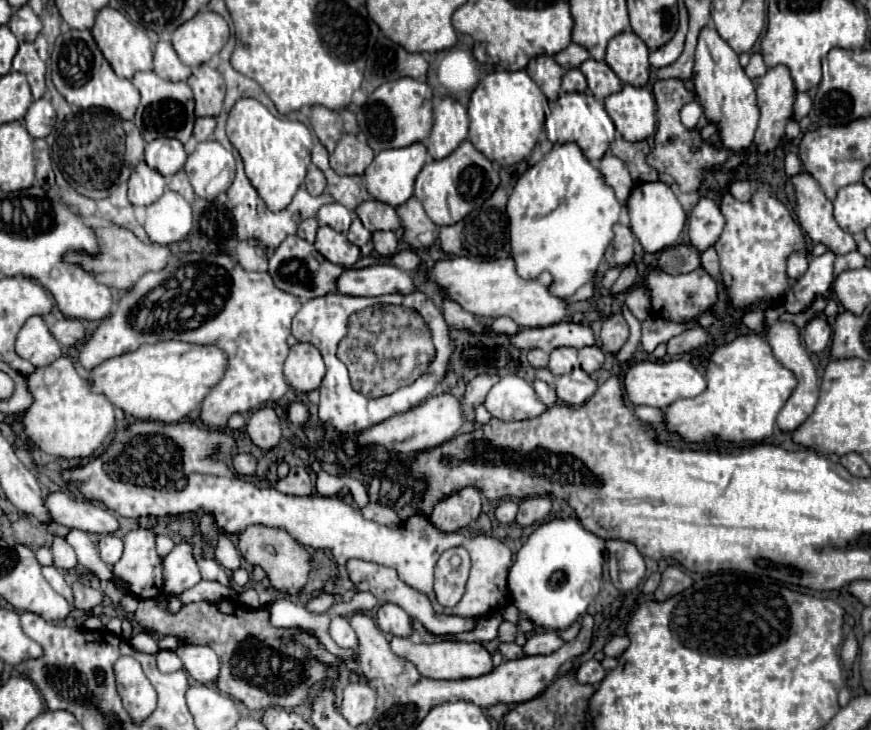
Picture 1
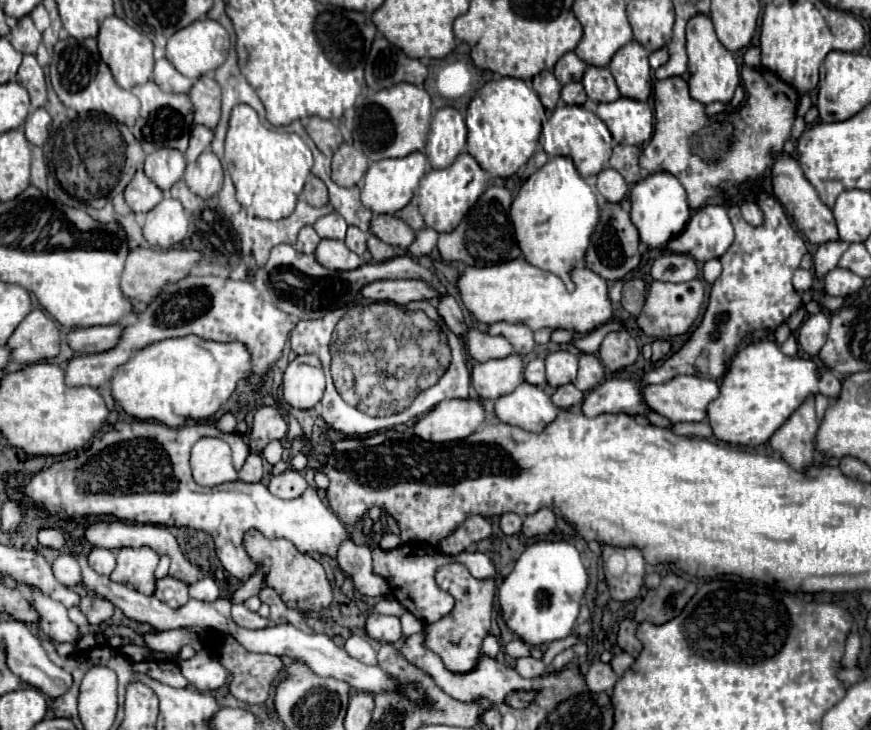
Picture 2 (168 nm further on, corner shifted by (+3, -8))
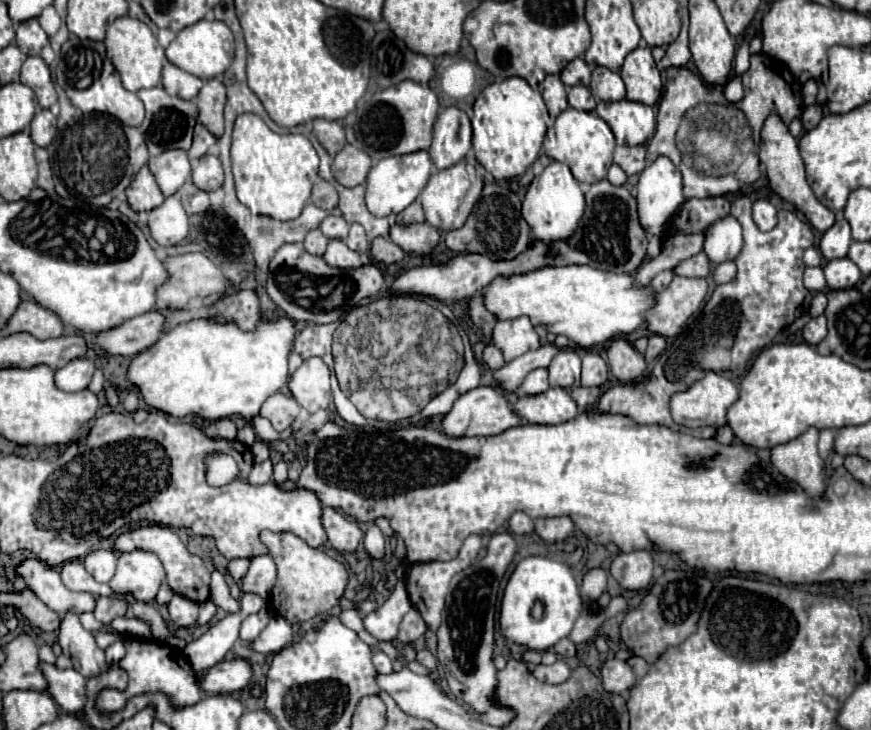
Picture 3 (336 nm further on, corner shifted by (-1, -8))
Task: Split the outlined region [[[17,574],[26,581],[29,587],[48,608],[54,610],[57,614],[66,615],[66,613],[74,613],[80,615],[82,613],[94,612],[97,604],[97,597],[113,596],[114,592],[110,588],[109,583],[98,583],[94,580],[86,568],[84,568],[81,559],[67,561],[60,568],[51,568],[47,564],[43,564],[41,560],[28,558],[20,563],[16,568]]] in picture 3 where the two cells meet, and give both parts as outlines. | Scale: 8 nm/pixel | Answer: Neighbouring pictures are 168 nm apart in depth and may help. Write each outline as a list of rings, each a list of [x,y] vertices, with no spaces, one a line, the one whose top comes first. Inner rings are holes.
[[[28,558],[16,568],[17,574],[48,608],[57,614],[94,612],[97,597],[89,592],[71,592],[62,583],[59,568],[51,568],[41,560]]]
[[[81,559],[67,561],[62,564],[59,568],[59,573],[61,573],[62,583],[71,592],[89,592],[94,597],[109,597],[114,595],[109,583],[98,583],[97,580],[94,580],[94,577],[86,572]]]

